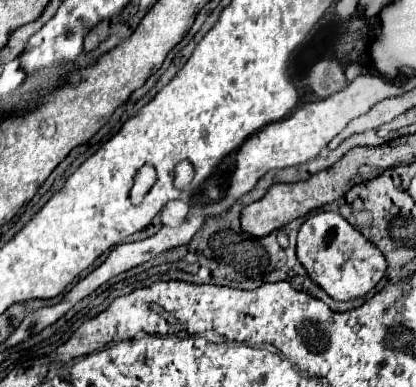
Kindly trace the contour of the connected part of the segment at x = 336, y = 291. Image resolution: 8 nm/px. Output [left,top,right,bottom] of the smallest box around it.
[297,213,387,301]

